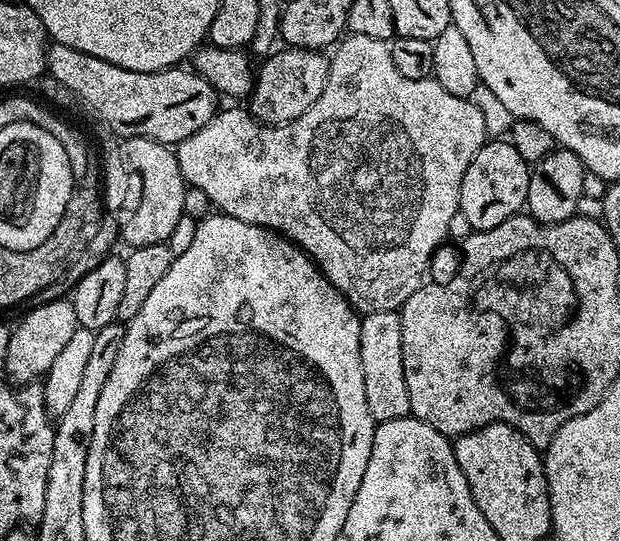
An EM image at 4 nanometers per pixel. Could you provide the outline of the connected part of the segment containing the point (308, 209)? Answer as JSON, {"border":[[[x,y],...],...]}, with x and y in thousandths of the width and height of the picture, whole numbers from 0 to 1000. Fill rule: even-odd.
{"border":[[[563,63],[550,70],[534,96],[526,165],[519,165],[519,179],[513,179],[513,187],[506,187],[506,194],[500,194],[500,201],[494,201],[487,216],[466,227],[427,231],[408,220],[392,196],[387,198],[350,203],[348,213],[339,216],[339,224],[332,224],[326,238],[319,238],[319,246],[282,266],[287,312],[294,312],[298,340],[326,349],[350,392],[384,401],[384,409],[397,409],[403,416],[434,420],[469,449],[476,449],[479,457],[485,457],[510,484],[510,492],[532,519],[532,527],[539,527],[539,534],[545,534],[545,542],[552,542],[552,549],[558,549],[561,562],[582,584],[618,575],[644,575],[655,555],[676,530],[684,529],[692,514],[690,492],[697,486],[697,470],[710,447],[724,440],[721,416],[726,401],[742,388],[745,327],[752,312],[758,312],[765,283],[771,283],[771,275],[777,275],[789,255],[771,194],[765,194],[760,181],[732,179],[732,172],[713,165],[713,157],[706,157],[703,146],[661,150],[661,142],[648,142],[648,135],[642,135],[642,126],[635,120],[635,111],[629,107],[629,85],[621,74]]]}

